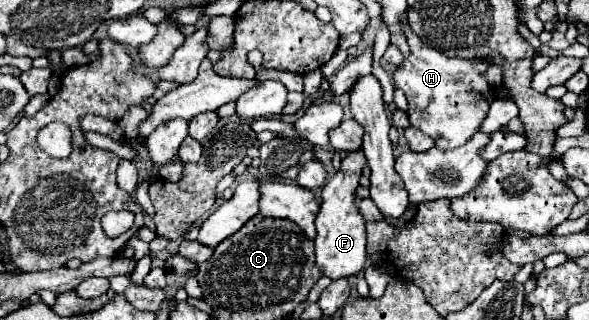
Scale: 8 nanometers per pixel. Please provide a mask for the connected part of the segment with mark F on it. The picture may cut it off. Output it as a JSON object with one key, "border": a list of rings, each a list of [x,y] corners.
{"border":[[[363,150],[349,152],[341,162],[339,172],[323,186],[323,202],[321,202],[317,220],[315,220],[315,226],[317,226],[317,238],[315,238],[317,260],[315,260],[315,264],[319,266],[323,276],[327,276],[331,280],[355,276],[365,268],[365,262],[367,262],[365,218],[359,214],[357,204],[355,204],[355,188],[359,186],[361,168],[365,166],[365,162],[367,160],[363,156]]]}

